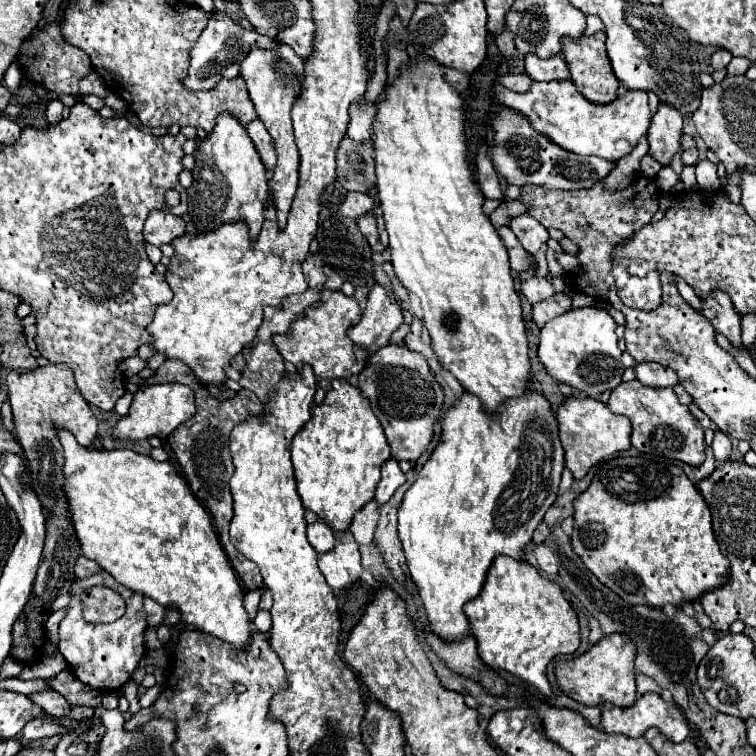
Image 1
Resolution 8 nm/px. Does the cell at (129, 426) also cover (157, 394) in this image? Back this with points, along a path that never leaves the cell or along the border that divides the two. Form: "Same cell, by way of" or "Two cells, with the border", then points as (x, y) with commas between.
Same cell, by way of (151, 417)

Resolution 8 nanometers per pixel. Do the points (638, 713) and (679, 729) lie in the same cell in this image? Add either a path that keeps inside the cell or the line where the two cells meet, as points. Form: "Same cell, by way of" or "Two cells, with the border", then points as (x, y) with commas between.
Same cell, by way of (637, 717), (643, 720)

